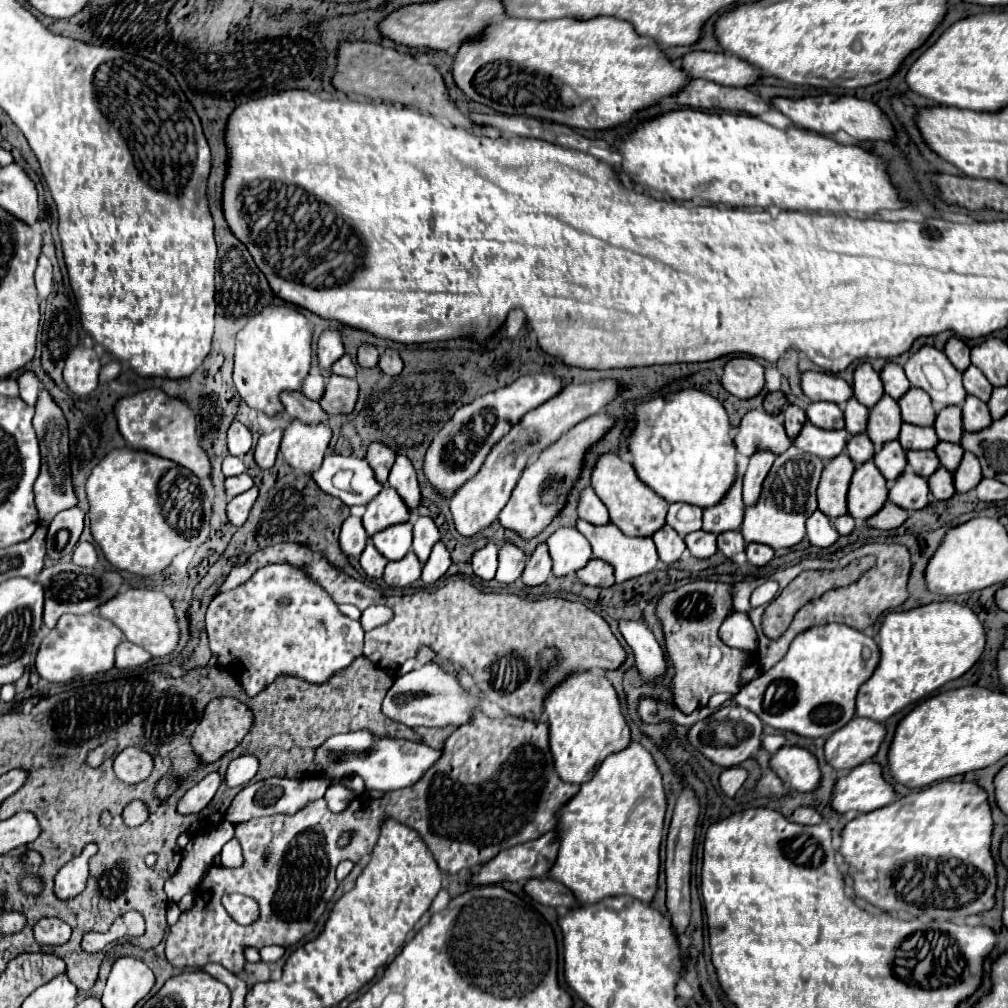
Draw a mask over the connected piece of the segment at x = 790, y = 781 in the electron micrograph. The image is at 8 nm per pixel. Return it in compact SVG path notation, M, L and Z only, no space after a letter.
M782 746L776 754L772 754L770 770L798 792L812 792L820 784L818 760L800 746Z

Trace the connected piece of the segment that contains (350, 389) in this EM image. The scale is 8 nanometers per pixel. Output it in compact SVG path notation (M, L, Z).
M332 374L330 380L326 382L320 406L332 416L342 416L354 412L356 400L358 400L358 382L352 378Z

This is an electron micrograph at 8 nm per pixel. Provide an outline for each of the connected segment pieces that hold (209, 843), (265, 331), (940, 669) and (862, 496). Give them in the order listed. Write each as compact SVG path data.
M224 820L214 830L194 836L182 850L182 862L176 874L164 884L164 892L172 902L180 902L182 896L194 892L206 870L214 864L214 856L234 836L234 826Z
M266 306L260 314L236 336L234 356L234 386L240 398L252 408L266 416L284 412L280 394L286 390L302 392L302 382L308 376L312 360L312 326L294 308L288 306Z
M932 602L886 614L878 632L878 646L880 662L858 690L856 716L884 722L908 704L970 670L984 652L984 628L968 606L958 602Z
M872 460L860 464L852 476L848 490L848 514L866 520L876 514L888 500L888 486Z

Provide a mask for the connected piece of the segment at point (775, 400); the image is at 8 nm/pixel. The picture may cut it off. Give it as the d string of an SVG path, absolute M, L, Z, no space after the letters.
M770 392L770 394L766 394L762 406L768 414L780 414L786 406L786 396L782 392Z

